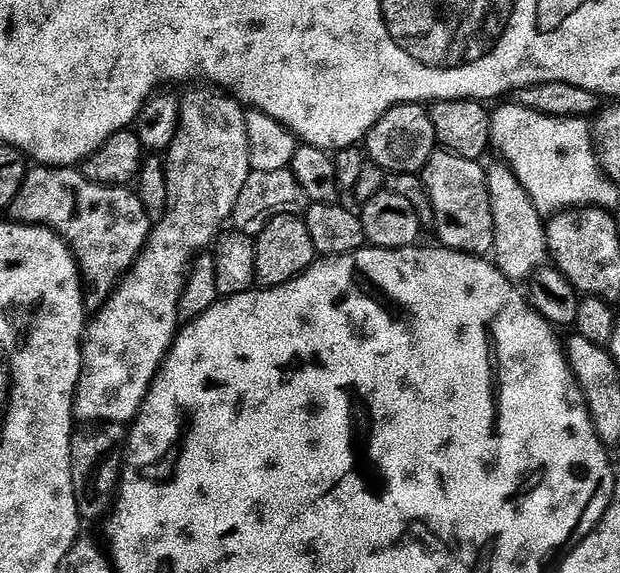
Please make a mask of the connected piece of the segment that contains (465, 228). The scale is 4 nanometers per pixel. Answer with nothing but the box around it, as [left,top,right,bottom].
[423,151,495,257]

